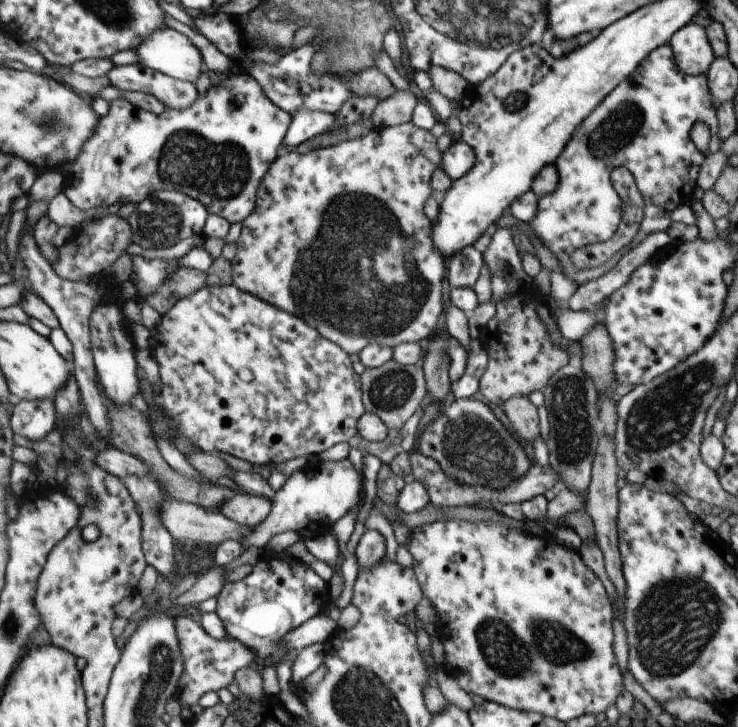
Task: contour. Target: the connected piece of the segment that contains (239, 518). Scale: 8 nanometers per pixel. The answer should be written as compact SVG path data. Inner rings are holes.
M236 493L220 505L219 511L238 524L256 527L270 514L272 505L267 498Z

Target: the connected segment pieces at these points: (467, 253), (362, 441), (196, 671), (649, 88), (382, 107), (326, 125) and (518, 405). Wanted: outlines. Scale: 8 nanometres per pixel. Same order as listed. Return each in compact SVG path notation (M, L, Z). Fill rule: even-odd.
M473 246L463 248L446 260L448 282L452 287L473 288L481 273L483 255Z
M420 406L402 428L389 430L383 441L369 441L360 435L354 435L349 440L349 446L353 451L358 449L363 454L374 454L384 465L390 465L390 462L398 454L402 454L402 452L409 453L413 450L418 424L420 424L424 412L425 408Z
M178 616L175 618L175 625L183 655L183 674L180 675L174 698L182 708L194 707L198 704L200 696L206 692L212 692L212 690L218 692L220 688L226 688L234 680L234 672L255 663L257 654L242 641L230 636L214 640L202 630L202 626L193 616Z
M669 43L653 50L643 62L630 75L630 80L618 84L584 124L576 128L572 140L560 154L560 160L556 160L560 186L554 194L540 198L537 215L528 222L556 254L564 274L579 286L606 274L626 251L640 244L650 233L667 231L672 224L672 212L678 206L693 202L699 172L707 158L690 139L690 130L696 122L704 122L709 127L709 152L721 150L717 110L711 103L707 75L685 75L676 66ZM616 167L627 168L634 176L637 189L645 200L644 218L626 248L603 265L578 269L571 254L579 248L612 238L621 223L622 201L611 181L612 170Z
M396 91L386 100L377 103L371 120L376 126L391 127L412 121L414 107L418 104L411 91Z
M302 109L292 115L292 122L281 142L284 152L292 152L302 142L332 130L335 116L322 111Z
M520 395L509 398L502 407L516 434L534 442L536 436L540 435L538 409L528 397Z

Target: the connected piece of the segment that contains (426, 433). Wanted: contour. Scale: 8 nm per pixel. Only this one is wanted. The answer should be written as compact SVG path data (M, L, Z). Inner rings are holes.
M476 397L457 398L452 404L446 405L442 414L431 421L424 429L418 440L418 452L425 457L434 459L446 476L461 485L488 487L493 491L506 488L522 478L534 465L528 459L524 448L512 437L496 414Z

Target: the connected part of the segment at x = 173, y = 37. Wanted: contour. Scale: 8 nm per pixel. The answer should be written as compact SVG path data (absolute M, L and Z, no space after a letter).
M167 26L148 35L135 48L138 63L175 79L195 83L205 69L202 53L192 41Z

